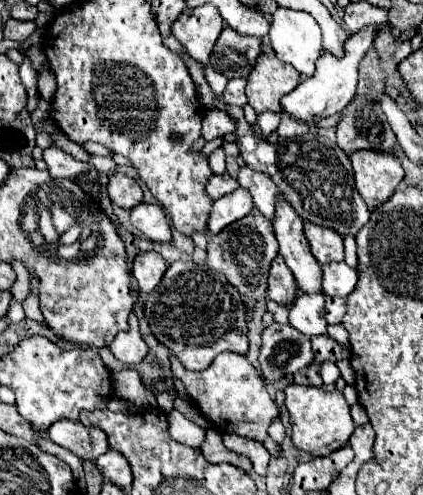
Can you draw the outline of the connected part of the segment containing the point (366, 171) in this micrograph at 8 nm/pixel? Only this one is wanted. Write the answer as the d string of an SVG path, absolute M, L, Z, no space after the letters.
M355 151L349 159L355 171L355 187L369 209L385 203L403 179L403 167L395 153L383 155L383 151Z

